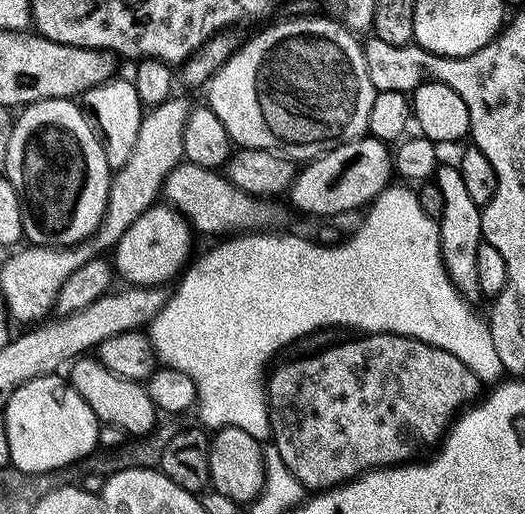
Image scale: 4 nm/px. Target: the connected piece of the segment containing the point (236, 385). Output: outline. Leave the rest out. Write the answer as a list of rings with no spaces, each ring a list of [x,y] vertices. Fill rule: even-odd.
[[[390,187],[385,189],[371,204],[364,210],[365,218],[361,221],[361,226],[349,233],[340,244],[319,245],[314,240],[304,241],[295,238],[289,231],[253,231],[248,235],[237,235],[232,239],[225,239],[222,245],[214,247],[210,253],[205,253],[201,258],[190,264],[184,270],[183,276],[176,282],[177,294],[170,296],[166,300],[164,309],[154,321],[150,321],[147,326],[147,336],[149,342],[153,344],[153,351],[156,360],[162,366],[178,369],[186,373],[197,387],[197,404],[195,413],[201,416],[200,424],[210,430],[226,429],[227,427],[239,427],[247,431],[256,441],[265,443],[271,437],[271,425],[268,420],[245,421],[245,413],[257,413],[266,408],[267,405],[267,385],[263,378],[266,376],[265,364],[291,344],[293,340],[301,336],[307,336],[317,329],[329,329],[333,326],[342,330],[358,329],[356,332],[361,335],[370,333],[397,333],[400,337],[413,337],[416,341],[427,343],[431,347],[439,347],[443,351],[451,351],[455,359],[467,363],[471,371],[483,383],[497,383],[502,380],[505,368],[503,359],[499,359],[499,351],[495,351],[495,343],[491,339],[491,331],[484,320],[477,318],[477,313],[468,305],[466,298],[458,293],[457,288],[451,283],[451,279],[445,270],[445,264],[441,258],[441,231],[436,220],[427,215],[420,207],[418,194],[412,189],[396,189]]]

